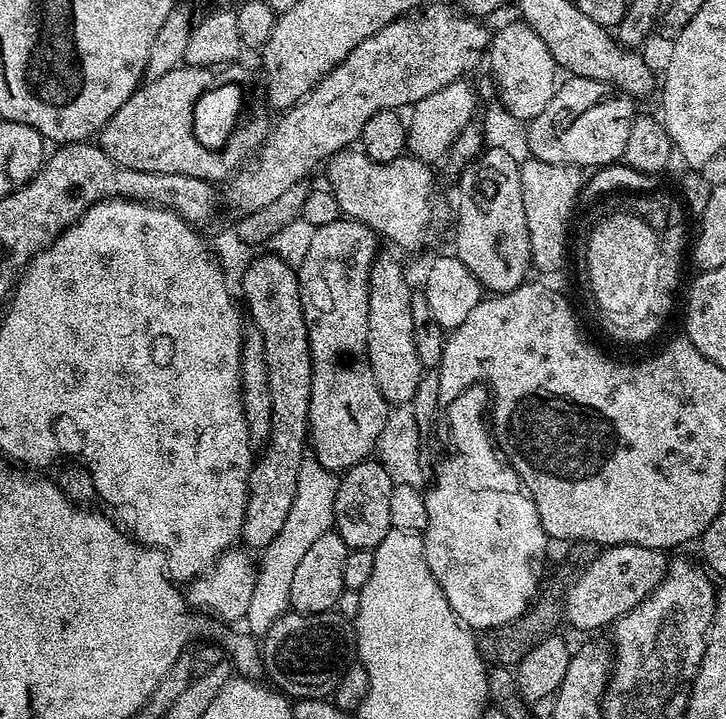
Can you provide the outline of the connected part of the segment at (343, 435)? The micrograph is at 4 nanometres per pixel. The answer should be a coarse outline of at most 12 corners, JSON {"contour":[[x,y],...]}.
{"contour":[[341,218],[298,263],[311,455],[376,451],[390,405],[367,350],[378,237]]}

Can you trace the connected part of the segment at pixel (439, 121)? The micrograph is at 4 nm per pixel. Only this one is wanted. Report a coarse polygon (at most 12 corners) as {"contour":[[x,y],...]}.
{"contour":[[461,78],[411,105],[407,151],[429,166],[473,123]]}

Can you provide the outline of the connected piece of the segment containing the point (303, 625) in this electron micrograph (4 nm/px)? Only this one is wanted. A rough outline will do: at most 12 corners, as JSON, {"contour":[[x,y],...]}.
{"contour":[[289,610],[267,625],[263,671],[288,698],[331,697],[353,625]]}

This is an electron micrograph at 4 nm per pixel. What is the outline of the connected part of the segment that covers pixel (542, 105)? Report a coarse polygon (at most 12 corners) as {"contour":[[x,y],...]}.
{"contour":[[514,20],[491,35],[499,103],[542,114],[558,69],[542,38]]}

